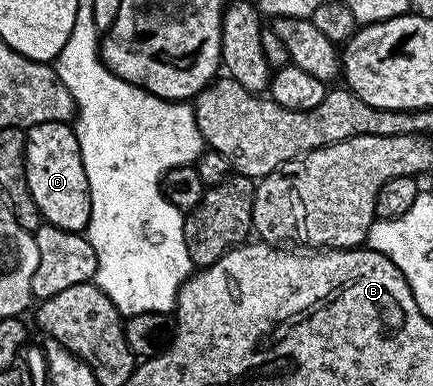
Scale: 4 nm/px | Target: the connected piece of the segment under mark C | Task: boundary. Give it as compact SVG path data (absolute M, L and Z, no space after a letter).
M69 122L38 123L27 130L26 179L30 183L30 195L34 195L34 203L38 203L38 211L47 224L71 233L84 233L87 230L90 219L90 191L86 183L86 167L82 167L76 130Z

